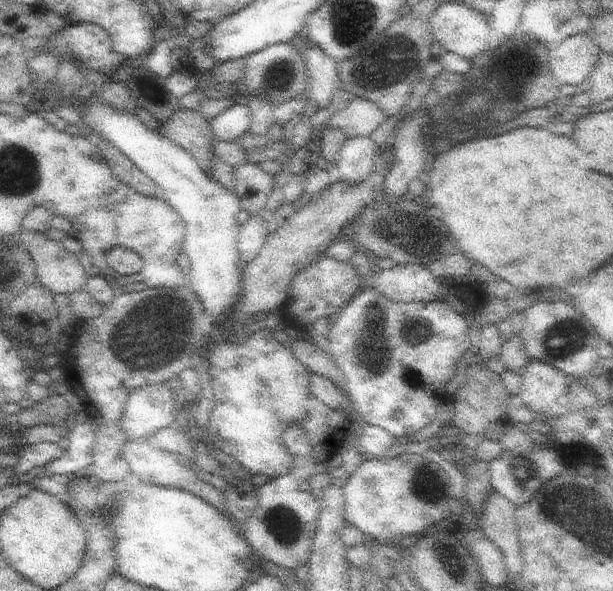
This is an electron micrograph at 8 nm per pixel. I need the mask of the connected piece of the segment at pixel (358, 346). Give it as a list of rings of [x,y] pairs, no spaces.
[[[375,268],[373,272],[375,272],[373,276],[365,278],[357,296],[335,316],[331,332],[327,336],[329,340],[327,352],[333,358],[333,364],[345,376],[345,390],[347,396],[353,400],[357,416],[365,424],[385,428],[395,438],[397,436],[411,438],[423,426],[429,426],[429,422],[435,420],[441,408],[451,404],[449,396],[445,394],[445,384],[447,380],[459,380],[463,356],[471,352],[469,322],[465,322],[461,314],[455,312],[455,308],[443,300],[411,304],[387,300],[373,286],[375,284],[373,278],[381,270]]]

